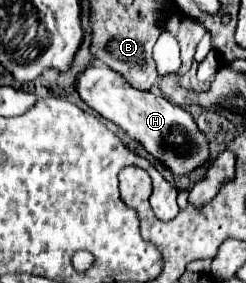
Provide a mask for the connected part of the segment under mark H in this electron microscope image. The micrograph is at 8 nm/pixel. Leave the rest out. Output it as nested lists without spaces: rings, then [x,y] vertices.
[[[94,65],[78,77],[80,97],[98,111],[104,119],[112,121],[126,135],[138,141],[154,159],[162,161],[174,175],[186,175],[210,159],[210,145],[206,135],[198,129],[190,111],[170,103],[166,97],[134,89],[122,75],[104,65]]]

